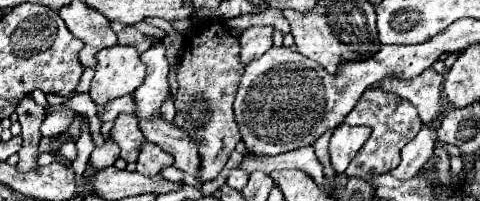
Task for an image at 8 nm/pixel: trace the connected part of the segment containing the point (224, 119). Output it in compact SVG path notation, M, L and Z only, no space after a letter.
M212 21L208 23L198 35L188 35L188 39L184 41L184 49L182 49L182 57L180 57L180 65L176 69L176 77L178 77L178 95L176 95L176 127L186 131L188 135L192 135L192 139L198 141L200 147L200 159L202 159L202 169L200 169L200 181L208 181L214 179L222 167L226 165L230 153L234 151L236 143L240 141L240 131L238 125L234 121L234 111L232 111L232 103L240 85L240 77L242 77L244 65L240 61L240 45L238 39L234 35L230 35L220 21Z

